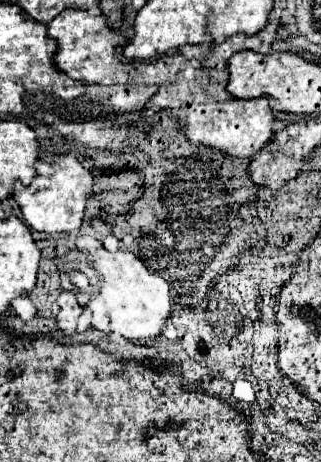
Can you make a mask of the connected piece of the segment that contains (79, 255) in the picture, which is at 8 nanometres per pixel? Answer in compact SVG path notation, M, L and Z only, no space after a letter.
M73 236L73 240L69 238L59 238L57 240L57 268L61 274L61 288L67 292L77 292L77 302L81 304L81 308L89 308L93 314L91 320L91 328L99 330L101 334L119 334L131 342L147 342L157 338L167 320L171 318L171 298L169 298L169 284L159 276L159 274L151 274L143 262L131 254L131 252L107 252L103 248L103 244L91 236Z

